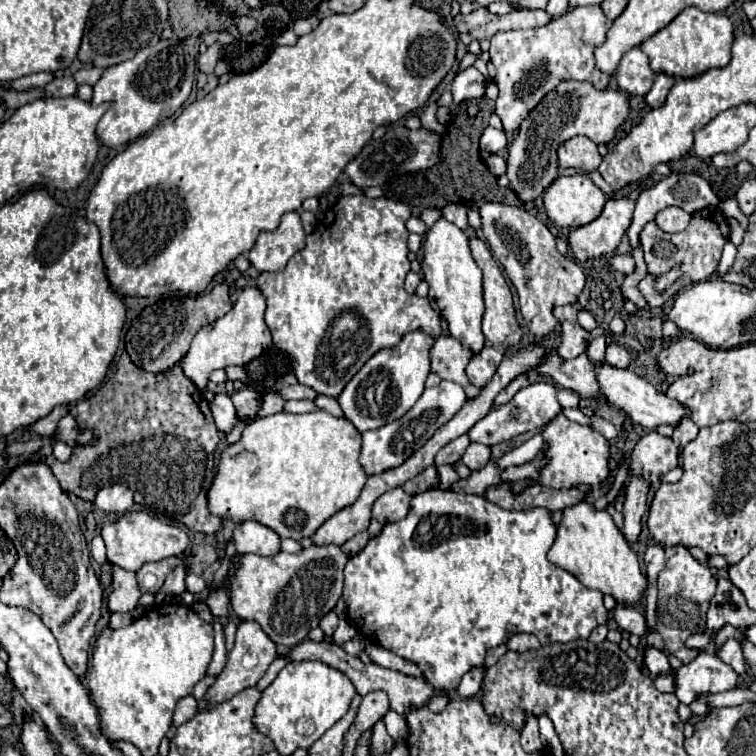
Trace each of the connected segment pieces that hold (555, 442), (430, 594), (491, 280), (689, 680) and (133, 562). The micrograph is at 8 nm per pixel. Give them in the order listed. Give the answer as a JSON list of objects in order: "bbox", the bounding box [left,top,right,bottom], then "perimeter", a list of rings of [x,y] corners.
[{"bbox":[538,413,610,489],"perimeter":[[[562,413],[556,415],[546,427],[544,427],[544,441],[548,447],[548,463],[542,469],[542,477],[538,483],[554,489],[570,489],[574,485],[600,485],[608,475],[608,455],[610,447],[608,441],[594,431],[592,427],[582,427],[574,421],[568,421]]]},{"bbox":[342,489,608,691],"perimeter":[[[428,489],[424,493],[418,493],[412,497],[410,501],[410,509],[408,515],[396,523],[388,523],[384,525],[382,533],[374,539],[368,541],[368,545],[354,557],[348,559],[346,567],[344,567],[344,595],[342,599],[348,605],[348,615],[350,621],[354,623],[354,627],[368,637],[370,641],[394,651],[396,655],[416,663],[426,681],[430,685],[434,685],[436,689],[448,689],[454,691],[460,683],[460,679],[464,677],[464,673],[468,673],[472,667],[482,667],[486,651],[506,643],[510,637],[508,635],[516,635],[516,633],[532,633],[540,639],[540,643],[546,647],[550,643],[568,643],[568,641],[578,641],[578,639],[588,639],[590,631],[598,625],[604,625],[608,621],[608,609],[604,607],[604,595],[600,591],[588,589],[586,585],[582,585],[572,573],[552,565],[546,559],[548,549],[552,547],[556,539],[556,525],[552,523],[552,517],[546,509],[534,507],[530,511],[506,511],[494,503],[490,503],[488,499],[480,497],[480,495],[468,495],[468,493],[456,493],[456,491],[442,491],[442,489]]]},{"bbox":[470,237,522,347],"perimeter":[[[478,237],[470,239],[470,249],[472,249],[472,257],[476,261],[476,265],[482,269],[484,273],[484,301],[486,301],[486,313],[484,313],[484,321],[482,321],[482,333],[484,337],[494,345],[494,347],[516,347],[522,341],[522,327],[516,319],[516,311],[514,311],[514,303],[512,303],[512,291],[498,267],[498,263],[494,261],[490,249],[486,247],[486,243]]]},{"bbox":[676,653,738,705],"perimeter":[[[700,653],[688,665],[676,669],[676,697],[690,705],[702,693],[722,693],[736,687],[738,673],[716,655]]]},{"bbox":[102,511,190,571],"perimeter":[[[132,511],[122,515],[118,521],[106,523],[102,527],[102,537],[108,549],[108,561],[120,565],[126,571],[138,571],[144,563],[160,561],[172,555],[182,555],[190,545],[186,531],[182,531],[176,525],[162,523],[156,517],[150,517],[146,511]]]}]

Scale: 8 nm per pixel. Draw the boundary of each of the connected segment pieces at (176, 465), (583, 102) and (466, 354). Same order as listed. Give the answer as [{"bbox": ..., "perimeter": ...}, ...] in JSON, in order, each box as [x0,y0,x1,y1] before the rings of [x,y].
[{"bbox":[46,353,222,533],"perimeter":[[[124,353],[116,363],[116,373],[94,393],[72,405],[80,429],[96,435],[90,445],[74,445],[72,457],[60,463],[48,457],[46,463],[64,487],[84,501],[94,501],[98,489],[98,471],[102,485],[122,483],[134,493],[134,501],[160,519],[170,519],[200,533],[218,533],[222,519],[208,511],[206,493],[216,475],[212,453],[218,445],[206,397],[184,377],[178,365],[162,373],[148,373],[136,367]]]},{"bbox":[506,81,628,203],"perimeter":[[[562,81],[528,113],[508,145],[506,177],[510,179],[510,189],[522,203],[538,199],[558,177],[558,147],[576,135],[588,135],[598,145],[610,143],[616,135],[616,129],[626,121],[628,109],[628,97],[622,91],[598,91],[584,81]]]},{"bbox":[430,335,480,399],"perimeter":[[[440,335],[434,339],[434,345],[430,347],[430,371],[436,373],[440,379],[454,381],[466,389],[466,395],[474,399],[480,389],[472,387],[466,377],[466,365],[470,361],[472,353],[456,343],[450,335]]]}]

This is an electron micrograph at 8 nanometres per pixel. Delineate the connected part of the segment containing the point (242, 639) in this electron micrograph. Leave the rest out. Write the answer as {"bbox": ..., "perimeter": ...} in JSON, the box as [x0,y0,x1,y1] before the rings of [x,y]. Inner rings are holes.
{"bbox":[198,621,278,709],"perimeter":[[[242,621],[236,631],[234,649],[228,655],[228,663],[226,663],[224,671],[218,675],[216,683],[208,689],[204,699],[198,701],[198,709],[204,707],[204,703],[222,703],[224,699],[230,699],[232,695],[236,695],[238,691],[242,691],[246,687],[256,687],[256,683],[260,681],[260,677],[266,673],[266,669],[270,667],[270,663],[276,657],[278,657],[278,647],[272,639],[268,639],[268,635],[262,631],[262,627],[252,621]]]}

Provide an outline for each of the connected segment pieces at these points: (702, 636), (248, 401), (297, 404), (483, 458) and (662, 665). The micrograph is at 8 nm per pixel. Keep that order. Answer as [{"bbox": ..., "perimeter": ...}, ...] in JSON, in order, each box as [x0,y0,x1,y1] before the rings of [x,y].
[{"bbox":[685,633,715,650],"perimeter":[[[699,633],[695,634],[687,639],[685,645],[689,648],[696,648],[702,650],[706,647],[709,642],[715,637],[714,634],[706,634],[706,633]]]},{"bbox":[230,389,260,421],"perimeter":[[[242,389],[242,391],[236,391],[230,395],[234,407],[236,407],[236,413],[240,419],[248,421],[248,419],[254,419],[256,417],[256,411],[260,409],[260,395],[252,389]]]},{"bbox":[286,399,318,413],"perimeter":[[[304,399],[304,401],[288,401],[286,403],[286,411],[288,413],[308,413],[308,411],[316,411],[318,405],[312,403],[310,399]]]},{"bbox":[460,443,490,471],"perimeter":[[[472,443],[472,445],[464,451],[460,463],[468,465],[472,471],[478,471],[478,469],[482,469],[482,467],[488,463],[488,459],[490,459],[490,449],[488,449],[486,445]]]},{"bbox":[644,647,674,675],"perimeter":[[[652,647],[644,651],[644,663],[652,675],[662,675],[662,673],[674,673],[674,669],[668,663],[668,657],[660,657],[660,653]]]}]

